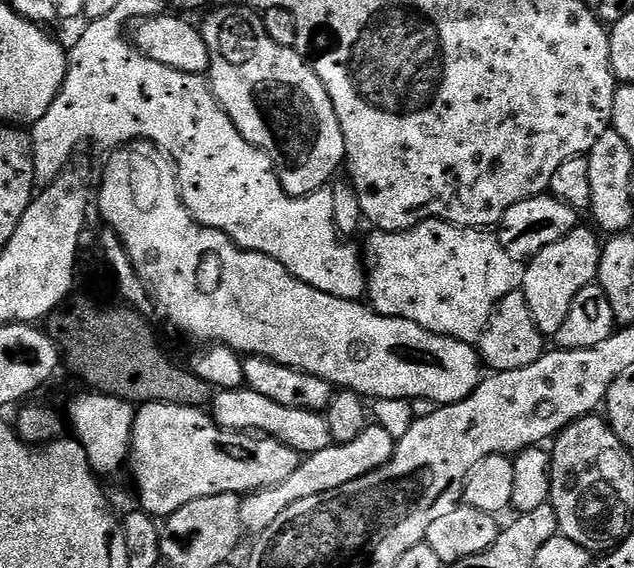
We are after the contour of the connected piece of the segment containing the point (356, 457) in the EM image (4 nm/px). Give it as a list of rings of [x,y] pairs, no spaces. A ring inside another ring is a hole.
[[[368,424],[352,442],[332,443],[325,447],[325,451],[304,456],[299,462],[297,471],[285,479],[285,483],[277,483],[268,489],[256,489],[254,493],[246,494],[242,498],[239,510],[243,520],[244,530],[248,534],[263,533],[281,511],[293,507],[301,499],[313,499],[313,495],[325,495],[334,489],[346,489],[351,486],[353,479],[361,479],[369,475],[369,471],[377,471],[395,453],[396,440],[384,427],[379,424]]]

